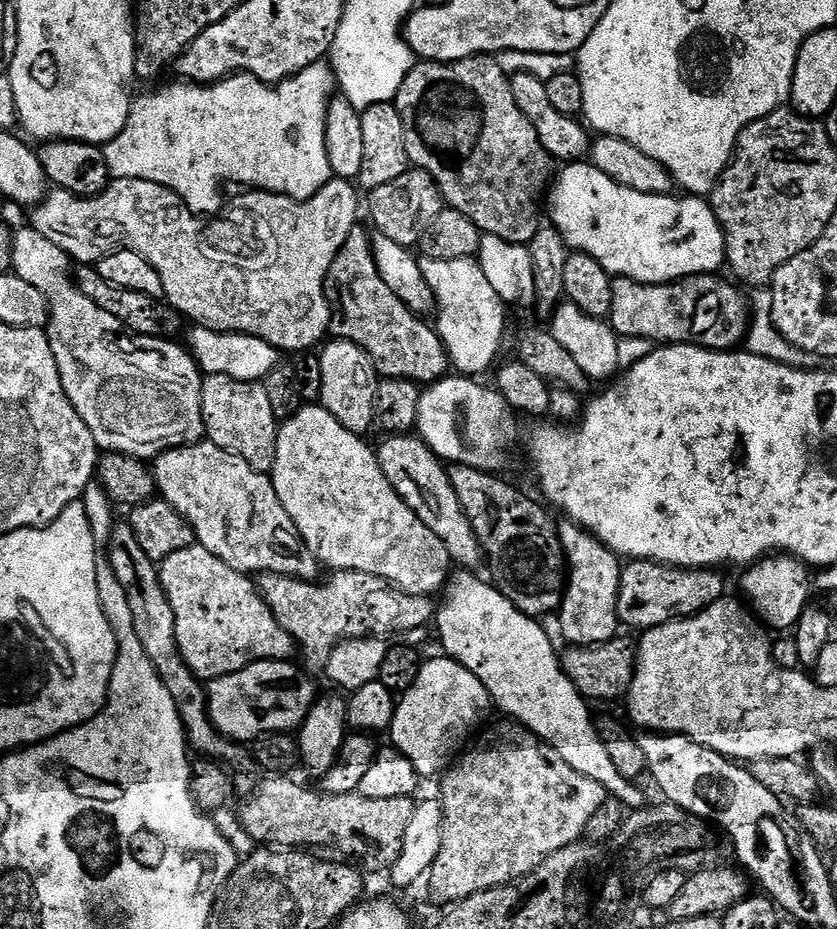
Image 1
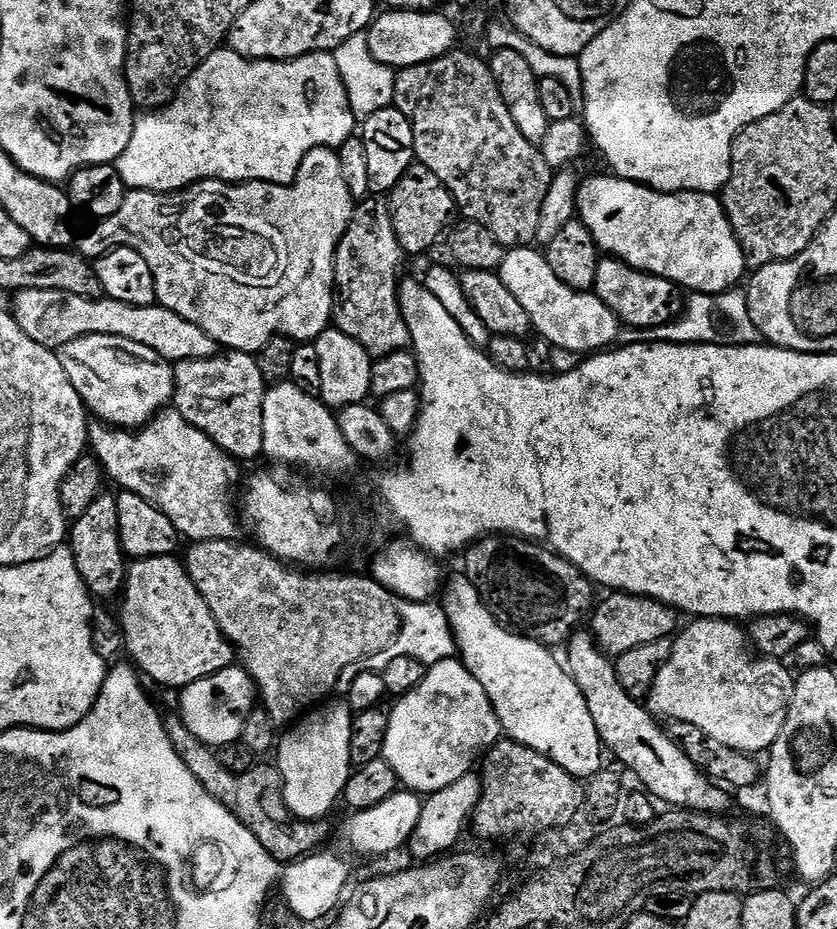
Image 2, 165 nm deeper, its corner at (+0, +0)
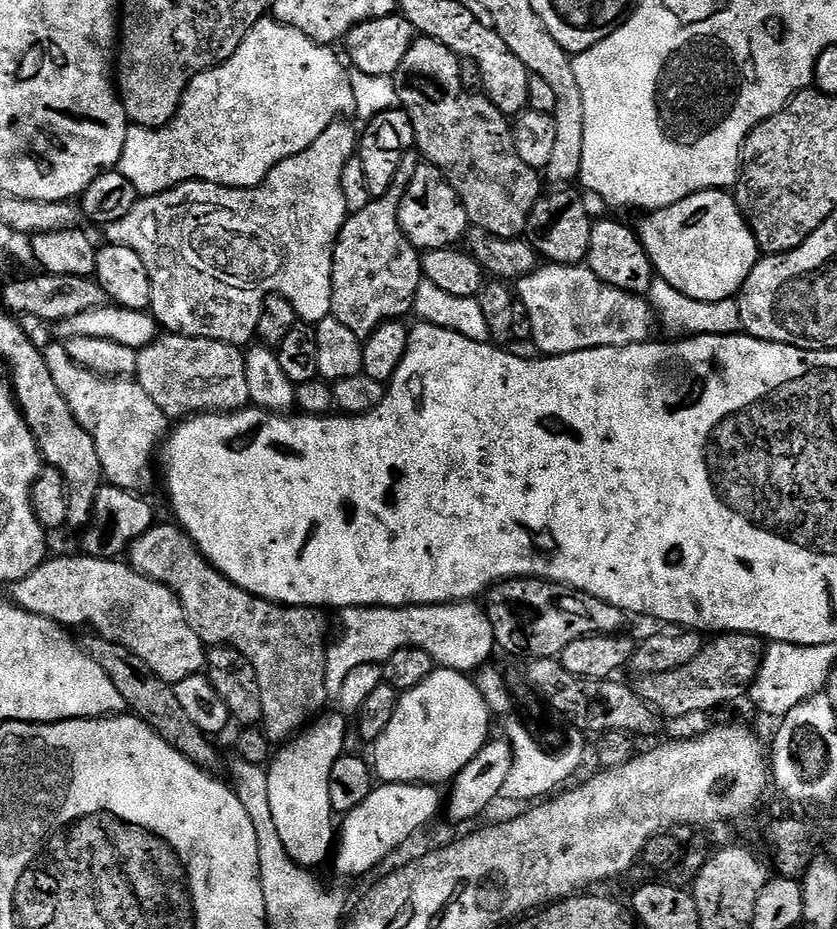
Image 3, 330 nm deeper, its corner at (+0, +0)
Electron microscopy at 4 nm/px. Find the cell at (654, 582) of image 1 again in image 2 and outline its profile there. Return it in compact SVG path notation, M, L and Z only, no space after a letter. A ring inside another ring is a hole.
M612 592L604 601L595 605L590 616L590 631L596 639L596 645L607 656L618 658L626 654L626 650L634 650L634 646L646 646L650 642L658 642L658 638L669 638L677 631L678 613L667 604L659 604L649 596L635 596L629 592Z

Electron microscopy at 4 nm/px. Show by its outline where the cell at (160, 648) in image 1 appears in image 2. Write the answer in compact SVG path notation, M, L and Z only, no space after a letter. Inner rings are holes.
M102 494L97 500L90 502L90 506L86 506L86 514L70 524L74 566L78 566L78 574L82 574L82 582L93 597L100 599L101 596L104 600L111 596L119 597L128 576L128 564L118 534L118 502L115 495L108 495Z

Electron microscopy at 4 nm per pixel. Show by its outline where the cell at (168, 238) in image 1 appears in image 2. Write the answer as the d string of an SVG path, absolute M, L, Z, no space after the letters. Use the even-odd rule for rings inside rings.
M334 148L310 150L310 154L306 154L306 158L298 170L296 179L290 184L267 184L261 180L249 180L233 186L223 180L202 180L198 185L198 191L200 191L200 196L196 190L185 190L175 194L129 191L124 197L122 206L118 206L118 214L110 214L110 218L95 221L91 225L93 228L81 240L79 237L78 251L80 255L89 258L105 256L111 248L138 250L138 254L142 254L142 258L146 258L146 263L150 265L150 270L154 274L156 304L186 318L186 322L194 322L194 326L198 326L198 330L206 330L206 334L210 334L210 338L214 338L214 342L221 349L259 354L266 346L266 342L270 342L275 336L286 336L293 342L315 341L316 337L322 335L333 323L332 298L336 286L334 278L336 244L342 238L342 234L350 222L354 207L350 190L346 190L346 178L342 178L342 162L339 151Z

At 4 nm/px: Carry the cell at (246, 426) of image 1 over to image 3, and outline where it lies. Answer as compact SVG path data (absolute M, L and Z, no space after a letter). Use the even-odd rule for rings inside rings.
M160 334L152 343L146 347L139 349L136 354L136 370L134 379L136 383L142 386L142 390L146 390L146 394L150 394L150 399L158 405L158 410L162 410L170 418L187 418L205 412L236 412L239 408L249 407L250 386L246 386L246 364L244 362L245 353L241 351L235 344L227 344L221 340L207 340L206 338L198 338L197 336L182 336L179 334Z

